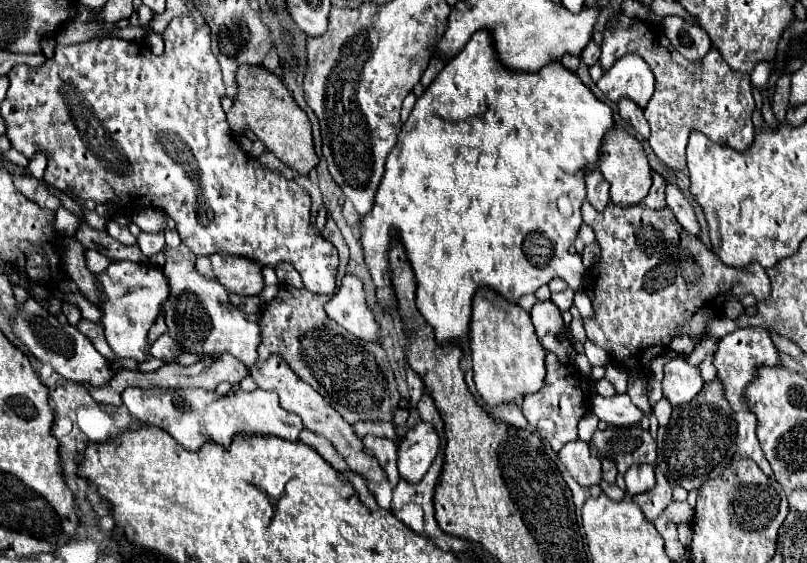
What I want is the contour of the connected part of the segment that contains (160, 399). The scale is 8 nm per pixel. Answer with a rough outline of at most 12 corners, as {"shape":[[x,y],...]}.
{"shape":[[127,388],[133,418],[193,452],[235,436],[295,442],[273,390]]}

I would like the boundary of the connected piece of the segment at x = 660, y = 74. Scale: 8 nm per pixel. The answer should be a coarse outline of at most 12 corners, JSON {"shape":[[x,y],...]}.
{"shape":[[617,14],[599,60],[639,54],[655,76],[649,144],[686,170],[691,130],[733,150],[755,136],[749,74],[717,48],[701,64]]}

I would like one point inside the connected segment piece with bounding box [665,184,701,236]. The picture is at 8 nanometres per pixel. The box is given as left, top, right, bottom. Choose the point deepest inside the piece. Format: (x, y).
(683, 211)

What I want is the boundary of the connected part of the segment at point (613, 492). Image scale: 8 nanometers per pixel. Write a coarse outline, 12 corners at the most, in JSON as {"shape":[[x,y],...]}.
{"shape":[[600,482],[602,491],[615,501],[622,500],[625,492],[616,483]]}

